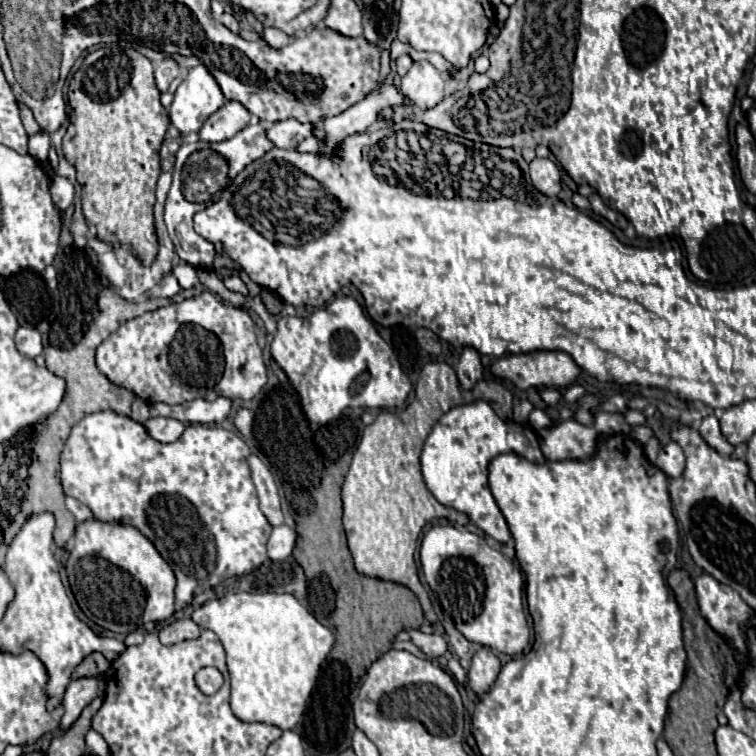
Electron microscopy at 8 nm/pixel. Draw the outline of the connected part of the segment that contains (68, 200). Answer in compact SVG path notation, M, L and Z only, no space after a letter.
M54 176L52 178L52 186L50 186L50 192L52 192L52 200L58 208L66 210L72 202L74 202L74 186L68 178L62 178L62 176Z

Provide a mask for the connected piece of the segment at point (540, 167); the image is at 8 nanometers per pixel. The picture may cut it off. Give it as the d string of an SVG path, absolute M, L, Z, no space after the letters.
M534 158L530 162L532 184L546 196L556 196L562 190L562 176L556 162L550 158Z

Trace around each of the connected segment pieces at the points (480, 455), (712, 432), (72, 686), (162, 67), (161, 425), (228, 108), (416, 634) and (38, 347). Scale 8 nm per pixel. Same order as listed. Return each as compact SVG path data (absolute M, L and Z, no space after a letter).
M476 400L452 408L436 422L424 442L422 474L428 490L440 504L466 512L480 530L504 544L512 538L512 534L488 488L488 462L502 452L516 452L532 462L544 462L538 436L532 426L518 424L514 420L504 422L496 416L488 402Z
M706 416L706 418L702 420L702 426L700 426L698 432L700 432L702 438L704 438L714 450L718 450L720 454L730 456L730 454L734 452L734 446L732 446L732 444L724 438L724 434L720 432L720 422L718 422L716 416Z
M80 678L68 684L66 694L64 694L66 712L60 722L60 730L70 728L70 724L74 724L74 720L78 720L82 710L94 700L94 696L98 696L96 686L98 686L98 678Z
M166 56L162 62L158 62L154 66L154 74L156 74L156 86L160 92L166 92L170 82L180 74L180 66L172 56Z
M150 418L150 420L146 420L144 426L154 440L164 442L164 444L178 440L184 432L184 424L174 418Z
M226 102L200 128L202 142L222 142L236 136L250 122L250 112L240 102Z
M410 630L410 638L416 644L416 648L420 648L426 656L444 656L446 652L446 640L442 636L436 634L424 634L420 630Z
M20 326L14 340L16 340L16 348L24 356L36 358L38 354L42 354L42 336L34 326Z

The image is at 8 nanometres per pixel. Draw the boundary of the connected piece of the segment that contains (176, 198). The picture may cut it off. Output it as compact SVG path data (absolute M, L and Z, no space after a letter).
M199 142L183 144L175 154L175 170L173 170L172 185L165 202L164 221L167 229L169 230L171 239L174 240L174 248L176 248L176 254L180 256L180 260L188 262L188 264L190 264L190 266L194 266L194 268L212 268L214 258L216 258L216 248L214 248L214 244L210 244L208 240L205 240L198 235L193 228L194 214L204 210L207 204L188 202L185 200L181 190L181 171L183 165L192 153L199 150L200 145L201 143Z

